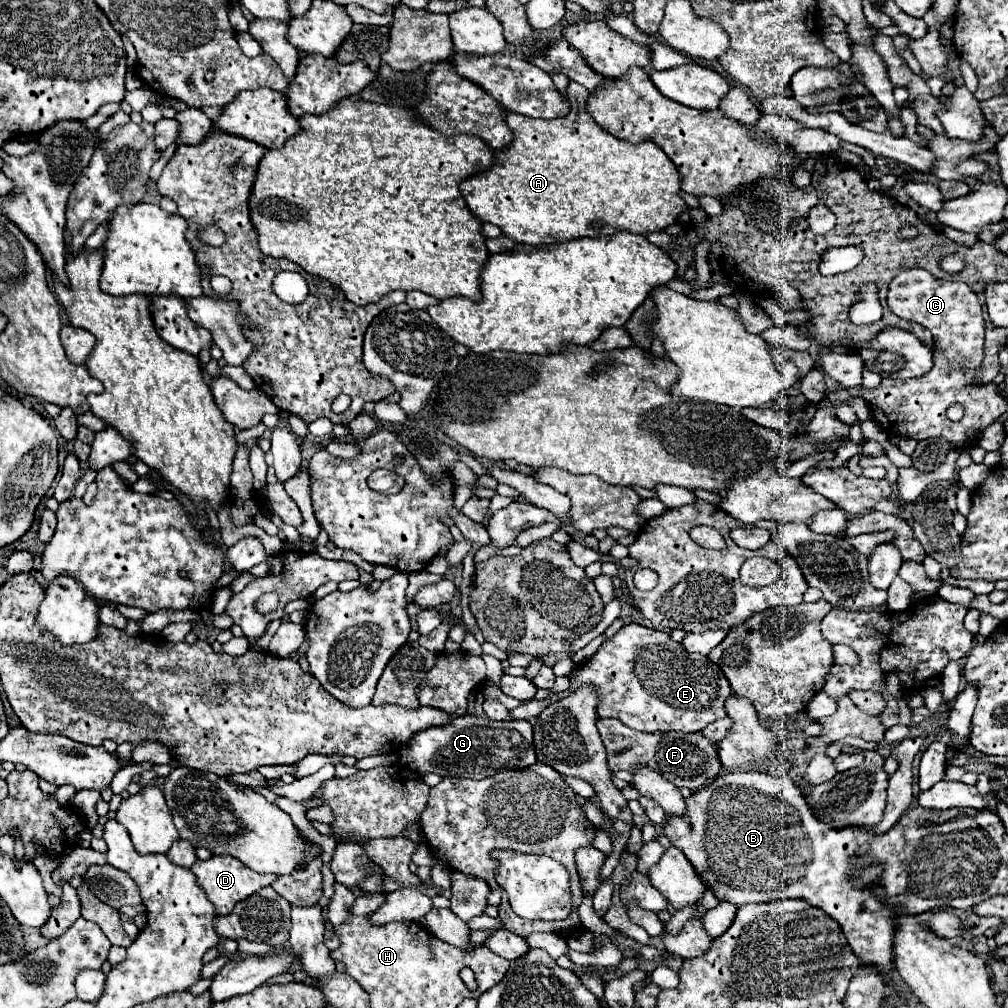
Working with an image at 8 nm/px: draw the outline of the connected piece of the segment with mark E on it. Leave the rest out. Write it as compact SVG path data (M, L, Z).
M628 624L622 626L612 640L606 640L596 654L592 654L580 672L572 678L570 690L556 694L552 700L530 700L514 710L510 710L510 718L536 718L548 704L560 700L562 696L568 696L574 688L580 688L584 684L594 684L598 688L600 704L598 704L598 716L600 718L618 718L626 726L638 730L638 732L666 732L666 730L682 730L682 732L700 732L706 728L706 724L712 724L714 720L720 720L726 716L726 700L732 694L732 688L724 676L724 672L704 654L690 654L682 648L682 644L674 642L668 632L644 628L640 624Z

